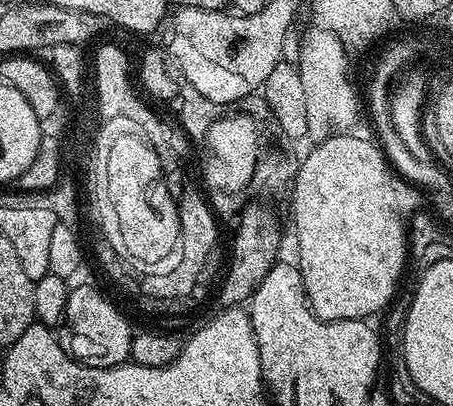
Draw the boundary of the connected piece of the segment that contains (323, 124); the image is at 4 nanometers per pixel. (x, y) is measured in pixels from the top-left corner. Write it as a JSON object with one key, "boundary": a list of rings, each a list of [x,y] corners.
{"boundary":[[[311,29],[301,43],[297,68],[307,100],[311,131],[315,137],[323,136],[330,128],[334,131],[350,130],[347,128],[359,117],[361,93],[355,90],[351,82],[351,61],[347,56],[349,50],[342,36],[335,31],[331,33],[325,29]]]}

